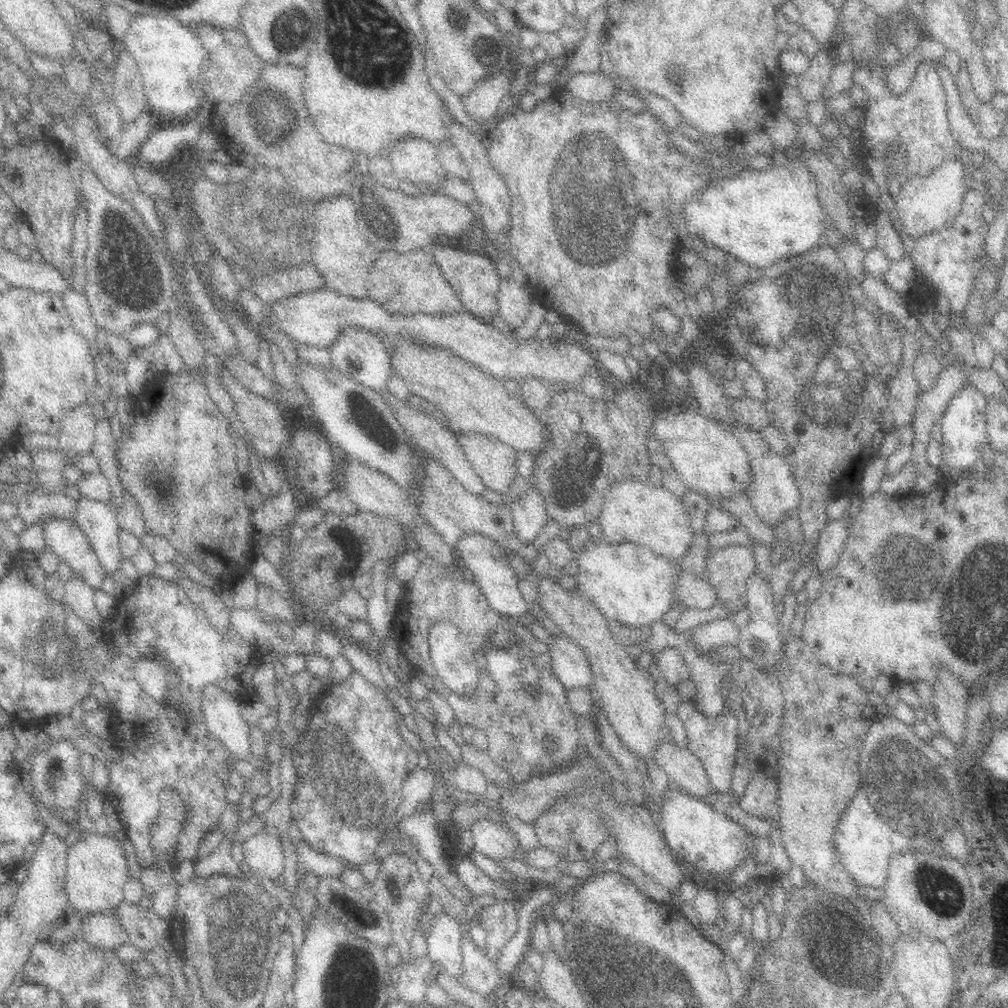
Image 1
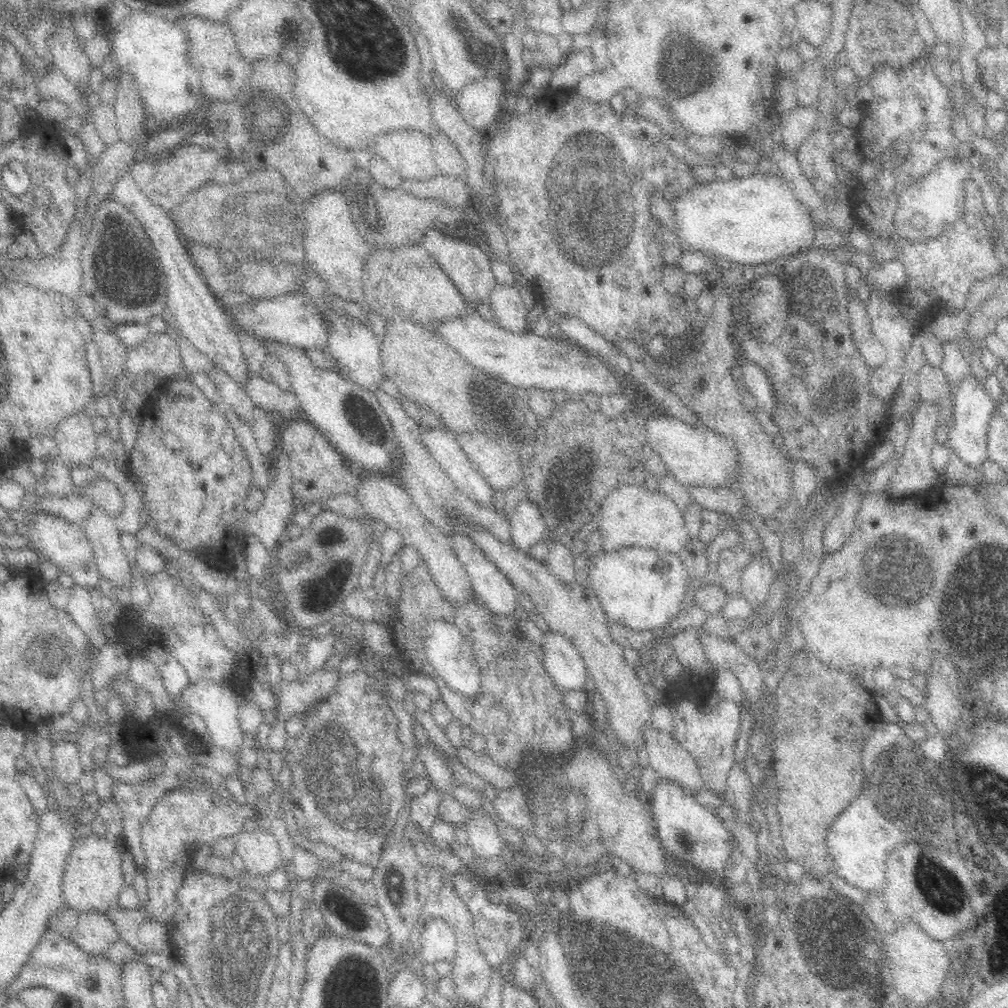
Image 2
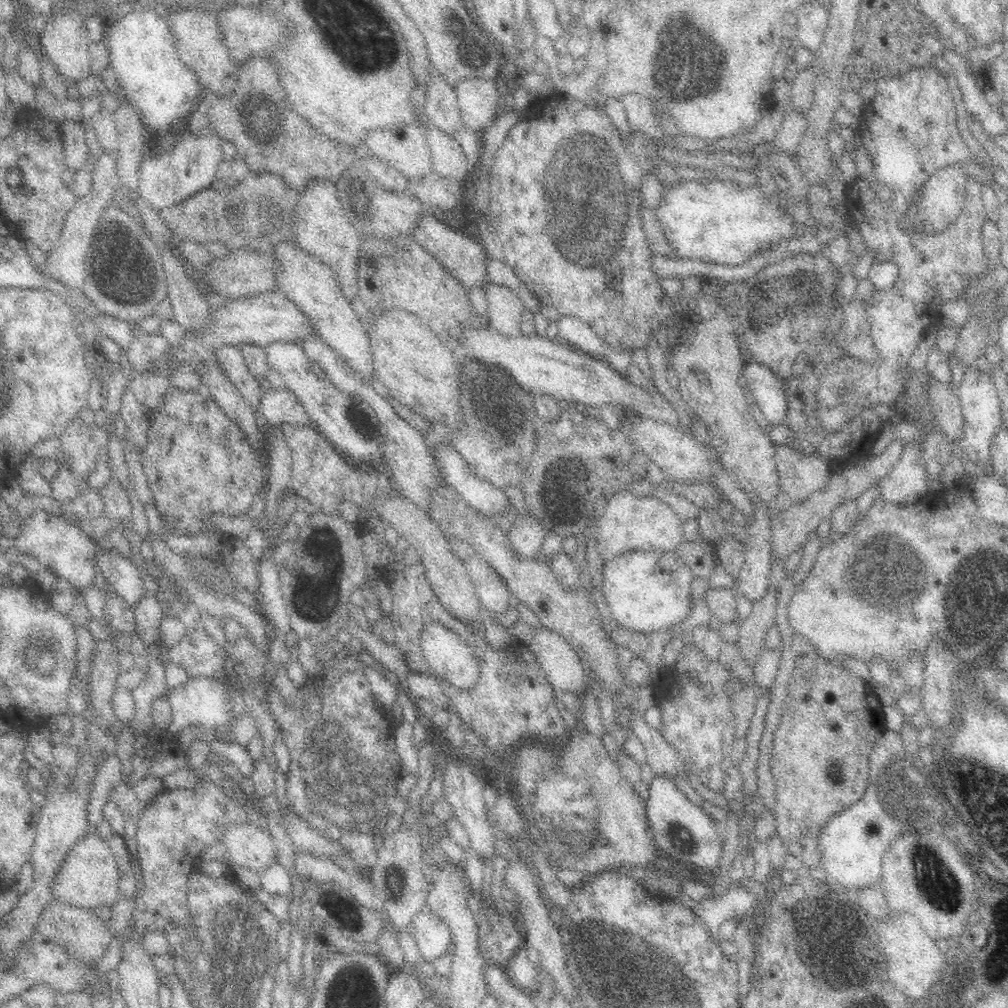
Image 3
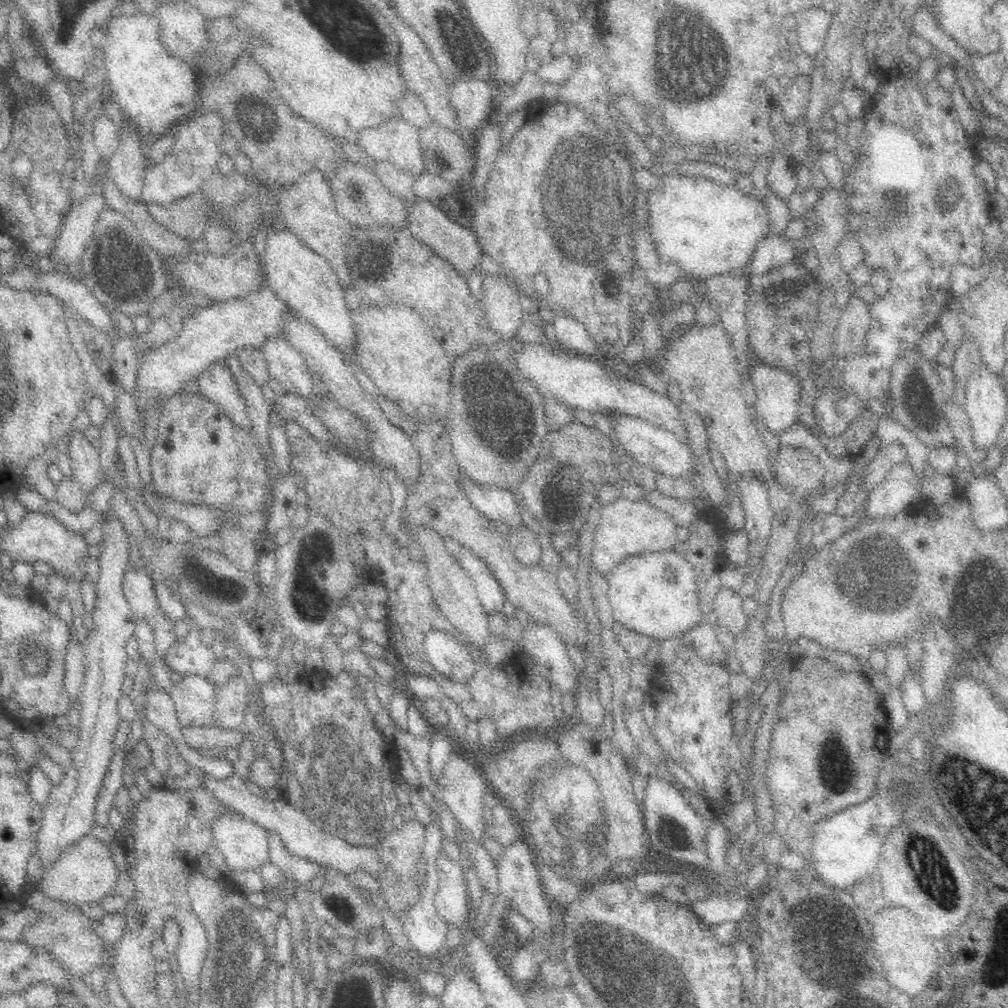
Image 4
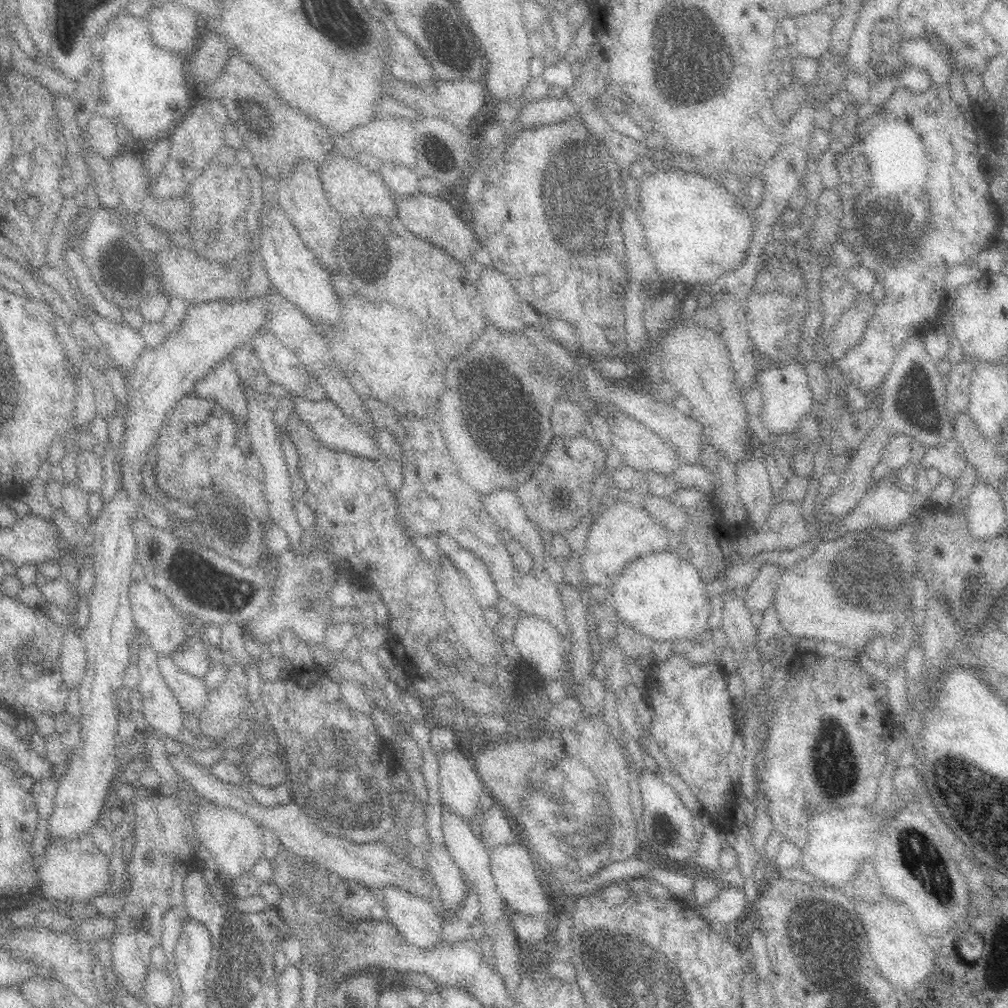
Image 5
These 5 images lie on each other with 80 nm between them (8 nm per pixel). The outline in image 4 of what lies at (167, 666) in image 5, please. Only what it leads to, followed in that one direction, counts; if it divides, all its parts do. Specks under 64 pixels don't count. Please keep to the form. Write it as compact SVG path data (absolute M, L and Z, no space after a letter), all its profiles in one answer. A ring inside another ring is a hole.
M182 676L172 684L171 699L175 702L182 726L192 726L200 732L214 716L214 688L200 676Z

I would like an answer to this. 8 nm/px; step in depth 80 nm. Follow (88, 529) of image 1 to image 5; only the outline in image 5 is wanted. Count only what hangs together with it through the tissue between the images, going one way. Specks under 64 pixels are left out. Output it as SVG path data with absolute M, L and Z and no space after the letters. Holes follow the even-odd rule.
M145 580L132 581L129 586L129 601L133 612L135 628L146 636L149 645L156 654L172 658L174 652L186 642L193 632L188 629L188 620L184 619L179 611L174 608L170 599L166 598L160 591L150 587Z

